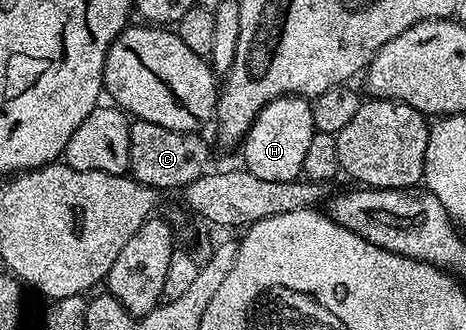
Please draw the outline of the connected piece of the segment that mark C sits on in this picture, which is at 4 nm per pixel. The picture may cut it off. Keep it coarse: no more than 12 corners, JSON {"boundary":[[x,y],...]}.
{"boundary":[[131,123],[131,177],[176,190],[209,169],[196,132]]}

